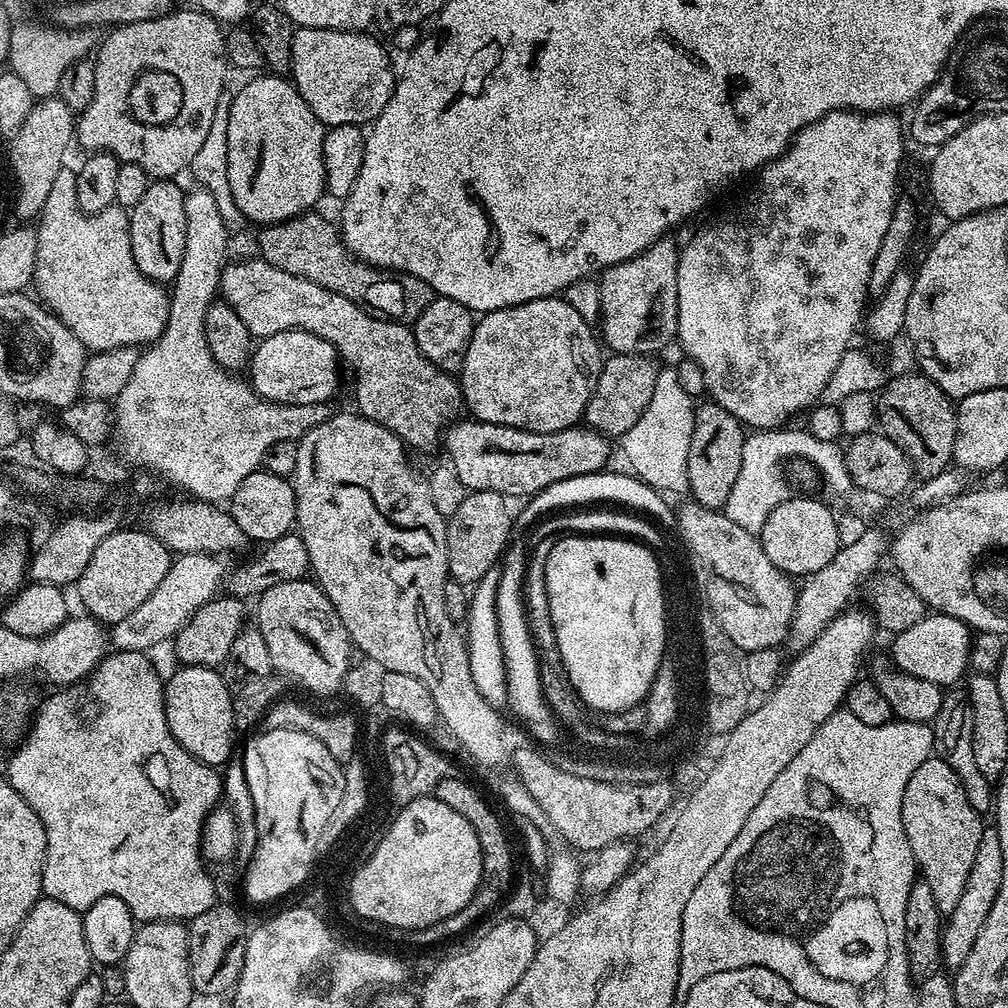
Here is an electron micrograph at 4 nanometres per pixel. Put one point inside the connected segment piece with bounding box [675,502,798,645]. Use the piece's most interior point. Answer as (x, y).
(717, 544)

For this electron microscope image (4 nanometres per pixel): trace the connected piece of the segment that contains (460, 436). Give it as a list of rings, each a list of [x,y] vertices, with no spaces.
[[[467,419],[449,425],[442,438],[451,458],[451,467],[467,491],[498,492],[510,498],[533,496],[560,480],[601,472],[607,467],[611,443],[587,426],[554,432],[528,432]]]

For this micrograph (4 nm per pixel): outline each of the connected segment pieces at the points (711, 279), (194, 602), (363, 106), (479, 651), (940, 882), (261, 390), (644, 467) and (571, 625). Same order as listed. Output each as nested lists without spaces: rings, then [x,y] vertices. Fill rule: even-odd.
[[[845,110],[842,112],[831,112],[822,118],[818,118],[818,122],[814,122],[810,126],[806,126],[800,133],[798,133],[789,144],[781,156],[765,164],[763,168],[759,169],[756,181],[752,184],[752,189],[733,206],[729,212],[721,214],[717,220],[709,222],[705,228],[696,228],[692,233],[692,238],[688,244],[680,248],[680,261],[678,262],[678,330],[676,331],[678,337],[678,344],[685,348],[687,359],[698,362],[698,366],[702,366],[702,374],[706,378],[706,392],[715,403],[720,404],[726,410],[730,410],[730,414],[734,414],[734,418],[738,418],[741,424],[747,426],[752,430],[763,430],[766,428],[779,428],[787,425],[791,416],[799,414],[803,408],[808,408],[813,403],[814,405],[819,401],[822,394],[822,388],[826,386],[826,382],[830,381],[830,376],[834,374],[835,367],[838,366],[839,359],[842,358],[845,351],[853,343],[852,335],[856,332],[862,324],[862,317],[865,315],[866,307],[864,308],[864,299],[869,299],[868,283],[870,282],[871,264],[874,258],[878,255],[878,248],[882,244],[883,235],[886,234],[886,228],[890,224],[892,211],[896,206],[896,199],[898,191],[896,191],[896,179],[900,176],[900,163],[904,160],[904,136],[906,140],[906,132],[900,129],[899,115],[892,112],[854,112]]]
[[[189,552],[179,553],[173,559],[170,570],[162,582],[158,582],[158,590],[138,606],[138,610],[126,614],[122,622],[111,625],[110,640],[117,649],[126,652],[147,653],[148,648],[156,648],[175,638],[190,622],[190,618],[202,606],[216,599],[226,580],[223,559],[220,556],[208,556],[205,552],[190,554]]]
[[[296,28],[293,34],[292,69],[290,79],[295,84],[298,94],[314,110],[314,114],[328,128],[358,124],[371,125],[377,120],[390,102],[396,89],[397,73],[392,73],[392,64],[388,61],[388,52],[367,31],[343,32],[325,28]]]
[[[498,564],[490,567],[478,583],[473,585],[469,595],[468,617],[464,621],[470,676],[482,698],[485,698],[486,702],[489,702],[492,708],[497,710],[502,710],[509,705],[505,659],[502,658],[501,635],[498,634],[497,618],[497,592],[498,586],[501,584],[501,570],[502,566]]]
[[[930,758],[910,774],[906,794],[902,794],[902,826],[919,875],[930,882],[934,902],[938,902],[942,914],[954,910],[966,890],[985,825],[981,813],[970,806],[958,774],[954,774],[944,760]]]
[[[283,332],[265,336],[255,345],[250,365],[250,383],[264,400],[274,400],[278,404],[326,404],[333,398],[340,384],[342,361],[336,355],[336,348],[330,342],[309,332]]]
[[[675,366],[661,367],[654,394],[638,422],[622,438],[624,456],[628,459],[630,472],[643,483],[665,493],[684,492],[688,482],[688,455],[690,434],[694,434],[694,418],[697,401],[686,390],[678,378]]]
[[[568,534],[564,540],[556,540],[553,543],[548,561],[546,562],[546,590],[550,598],[550,614],[554,622],[554,634],[558,638],[558,650],[564,663],[564,669],[568,671],[568,680],[574,686],[576,695],[584,701],[589,709],[598,710],[602,706],[623,706],[632,704],[635,696],[640,692],[647,694],[650,670],[656,664],[658,655],[658,642],[664,640],[664,632],[656,626],[656,568],[648,568],[648,553],[639,552],[640,544],[635,539],[609,538],[604,534]]]

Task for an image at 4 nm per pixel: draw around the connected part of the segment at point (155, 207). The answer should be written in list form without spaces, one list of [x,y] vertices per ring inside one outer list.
[[[153,179],[149,183],[146,194],[138,201],[138,206],[130,210],[128,221],[130,222],[130,246],[134,250],[134,262],[138,262],[138,270],[146,274],[146,278],[155,280],[157,284],[164,286],[176,279],[178,266],[182,266],[182,254],[186,250],[186,202],[184,201],[185,189],[176,185],[175,179]]]

